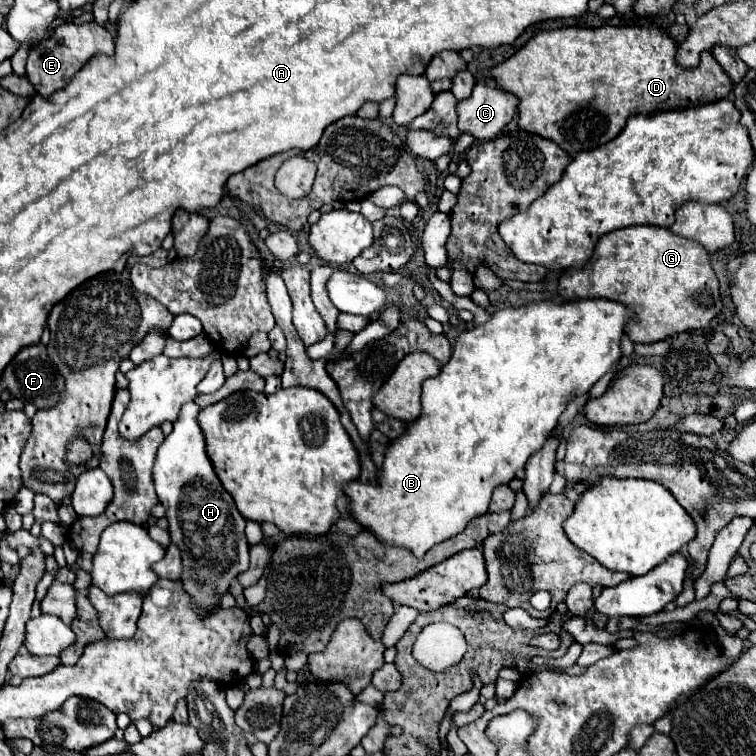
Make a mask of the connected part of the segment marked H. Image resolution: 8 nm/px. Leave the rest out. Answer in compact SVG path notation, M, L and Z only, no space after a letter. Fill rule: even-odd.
M188 402L182 406L174 430L158 448L154 464L156 494L166 508L170 536L182 550L184 590L194 598L198 612L218 606L218 596L228 590L230 580L248 570L248 540L244 536L246 520L238 512L232 496L222 488L210 456L206 452L204 432L198 424L200 406Z

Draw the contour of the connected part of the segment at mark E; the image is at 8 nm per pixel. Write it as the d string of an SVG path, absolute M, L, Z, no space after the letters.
M68 22L68 24L58 26L54 30L52 38L48 38L42 44L30 48L28 62L26 62L26 76L32 82L32 86L36 88L36 92L40 96L48 98L54 92L68 86L70 80L74 78L74 74L80 72L82 66L98 54L114 56L114 38L112 38L112 34L96 22Z

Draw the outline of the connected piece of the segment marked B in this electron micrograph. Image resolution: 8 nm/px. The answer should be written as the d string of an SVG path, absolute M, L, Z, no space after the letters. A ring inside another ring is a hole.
M584 298L584 300L572 300L572 302L554 302L554 300L538 300L538 302L530 302L524 304L520 308L502 308L498 312L492 314L492 318L474 328L474 330L464 330L454 346L452 358L450 362L442 368L442 372L430 380L424 382L422 386L422 414L416 422L408 424L406 434L402 434L400 438L392 440L390 448L386 450L386 460L382 470L378 472L378 480L380 480L380 488L372 486L372 484L362 484L358 480L350 482L344 486L346 496L350 496L352 500L352 516L366 526L368 530L372 530L380 540L384 540L386 544L396 544L396 546L404 546L410 548L418 558L424 556L434 544L440 544L442 540L448 540L450 536L456 536L458 532L462 532L466 528L466 524L488 512L488 504L490 504L490 494L496 486L500 484L508 484L518 470L524 468L524 464L528 462L528 458L542 448L542 444L546 444L550 432L554 430L560 414L566 410L568 402L572 402L576 396L588 394L590 388L608 372L614 370L614 366L620 362L622 358L622 348L620 348L620 340L624 336L624 328L626 324L634 318L634 312L630 308L626 308L620 302L608 300L608 298Z

